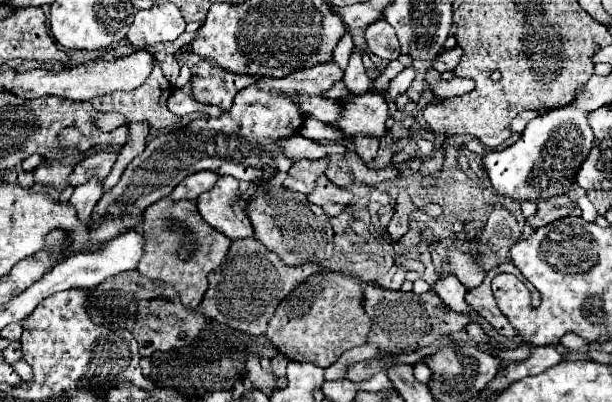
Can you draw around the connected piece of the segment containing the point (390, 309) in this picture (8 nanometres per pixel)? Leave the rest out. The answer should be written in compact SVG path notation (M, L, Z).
M362 282L362 294L364 294L364 310L368 318L372 318L368 342L376 344L380 352L386 352L390 356L408 354L432 346L452 334L458 334L470 322L468 316L450 310L432 290L426 294L416 294L416 292L388 290L378 284Z

